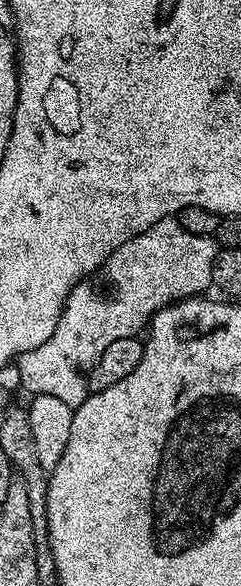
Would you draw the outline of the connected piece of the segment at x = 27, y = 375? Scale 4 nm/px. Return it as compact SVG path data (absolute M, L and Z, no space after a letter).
M174 217L162 218L153 228L145 228L141 236L133 236L133 240L125 240L117 252L107 257L105 271L111 281L111 294L102 294L90 281L84 280L76 284L69 292L63 305L61 316L57 320L57 328L53 328L53 336L45 340L37 348L20 354L19 382L28 390L28 395L57 396L57 400L65 400L73 408L86 400L89 393L87 377L93 372L93 364L101 360L105 348L113 344L113 340L125 340L144 333L152 314L157 310L170 306L173 302L181 302L184 298L193 298L210 291L213 286L213 264L217 253L214 237L193 236L193 232L185 232Z

